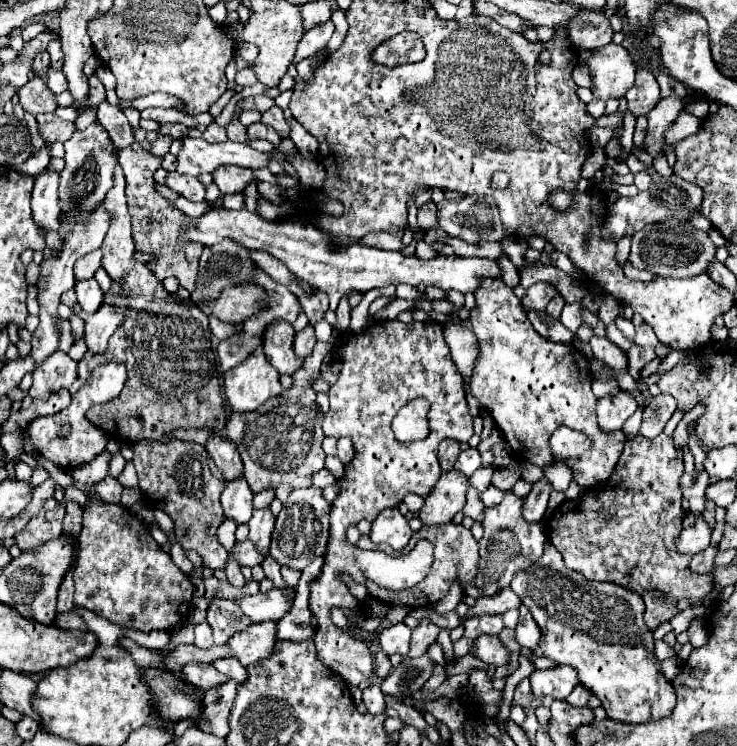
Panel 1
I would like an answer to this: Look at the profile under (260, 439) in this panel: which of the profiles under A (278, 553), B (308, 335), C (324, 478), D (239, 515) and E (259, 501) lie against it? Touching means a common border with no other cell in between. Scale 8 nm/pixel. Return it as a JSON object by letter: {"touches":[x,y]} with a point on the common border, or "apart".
{"A":{"touches":[295,489]},"B":{"touches":[311,351]},"C":{"touches":[313,473]},"D":{"touches":[248,485]},"E":{"touches":[268,488]}}

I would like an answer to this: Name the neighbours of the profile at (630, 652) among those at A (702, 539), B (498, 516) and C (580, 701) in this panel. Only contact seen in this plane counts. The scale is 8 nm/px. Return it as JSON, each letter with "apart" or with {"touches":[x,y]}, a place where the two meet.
{"A":"apart","B":{"touches":[530,566]},"C":{"touches":[590,692]}}

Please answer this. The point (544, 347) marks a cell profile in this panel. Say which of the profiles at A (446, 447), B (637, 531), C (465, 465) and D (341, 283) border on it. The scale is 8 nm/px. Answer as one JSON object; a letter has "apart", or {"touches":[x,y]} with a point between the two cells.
{"A":"apart","B":{"touches":[613,470]},"C":"apart","D":{"touches":[486,279]}}

